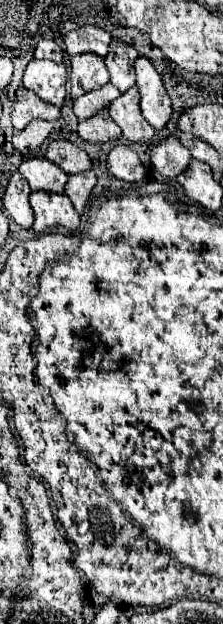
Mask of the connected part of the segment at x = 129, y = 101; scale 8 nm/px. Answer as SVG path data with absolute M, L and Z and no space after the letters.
M132 86L120 98L110 104L110 116L122 128L122 136L130 142L150 142L154 136L154 128L140 114L140 94L138 88Z

